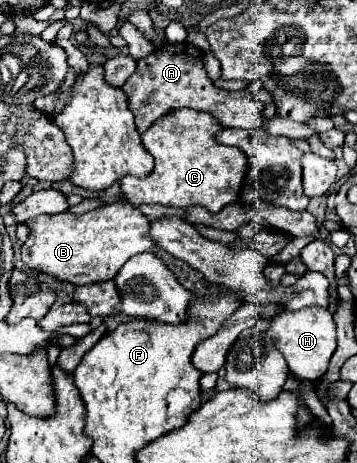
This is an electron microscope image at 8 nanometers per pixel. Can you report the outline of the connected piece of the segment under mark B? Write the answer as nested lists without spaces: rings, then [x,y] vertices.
[[[128,202],[104,204],[80,216],[72,212],[40,214],[24,224],[30,230],[22,248],[24,266],[72,284],[112,280],[128,258],[138,252],[156,250],[154,240],[148,234],[150,220],[138,212],[138,208],[128,206]]]

